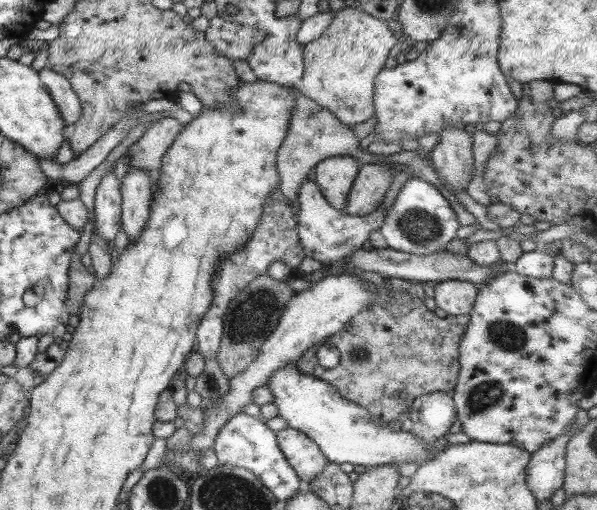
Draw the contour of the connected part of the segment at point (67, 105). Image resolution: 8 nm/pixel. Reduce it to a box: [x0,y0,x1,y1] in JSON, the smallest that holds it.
[39,66,81,130]

